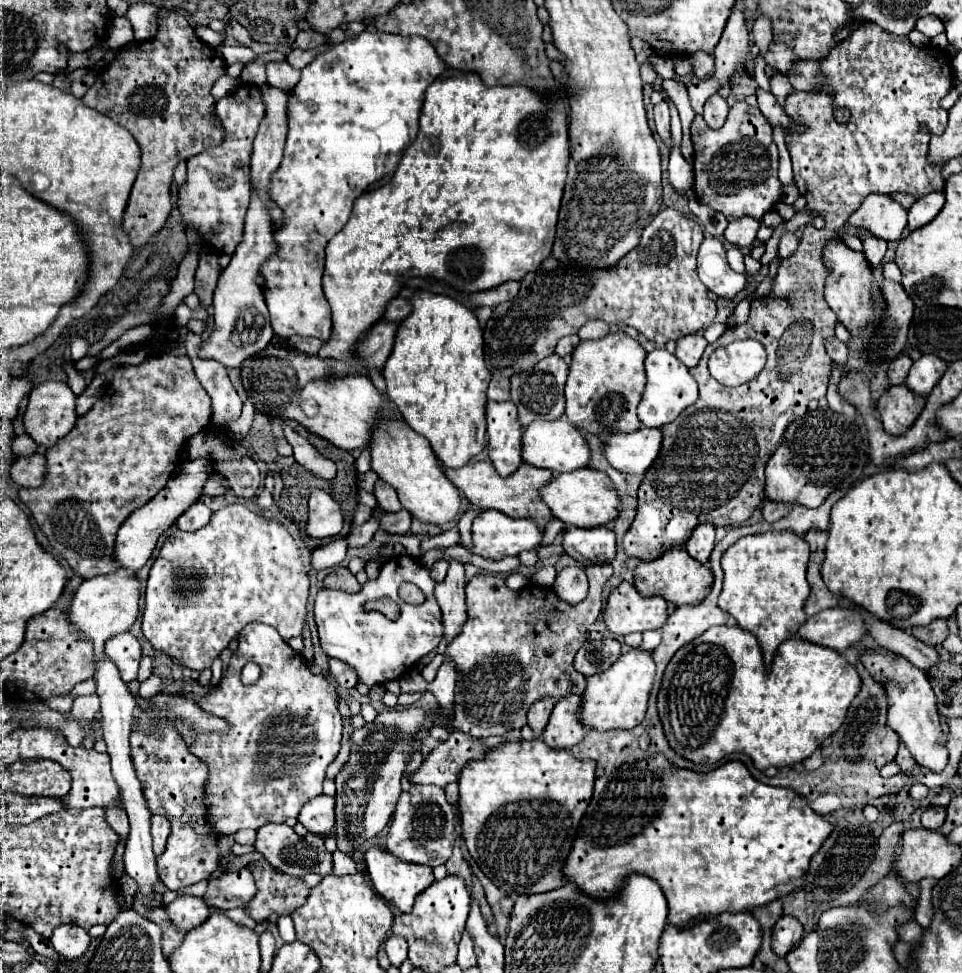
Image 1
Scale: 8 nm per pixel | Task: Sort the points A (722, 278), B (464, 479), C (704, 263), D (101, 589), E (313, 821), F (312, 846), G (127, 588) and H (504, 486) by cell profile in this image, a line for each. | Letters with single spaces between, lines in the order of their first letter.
A C
B H
D G
E
F

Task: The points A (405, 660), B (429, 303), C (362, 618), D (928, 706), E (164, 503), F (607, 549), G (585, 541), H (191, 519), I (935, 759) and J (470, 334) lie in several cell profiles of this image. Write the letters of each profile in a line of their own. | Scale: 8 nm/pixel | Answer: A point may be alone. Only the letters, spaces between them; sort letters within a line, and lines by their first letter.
A C
B J
D I
E
F G
H

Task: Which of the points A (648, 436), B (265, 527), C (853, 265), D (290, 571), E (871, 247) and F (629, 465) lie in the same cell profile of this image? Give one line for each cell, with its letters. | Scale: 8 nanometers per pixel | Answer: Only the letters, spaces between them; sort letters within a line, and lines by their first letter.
A F
B D
C
E

